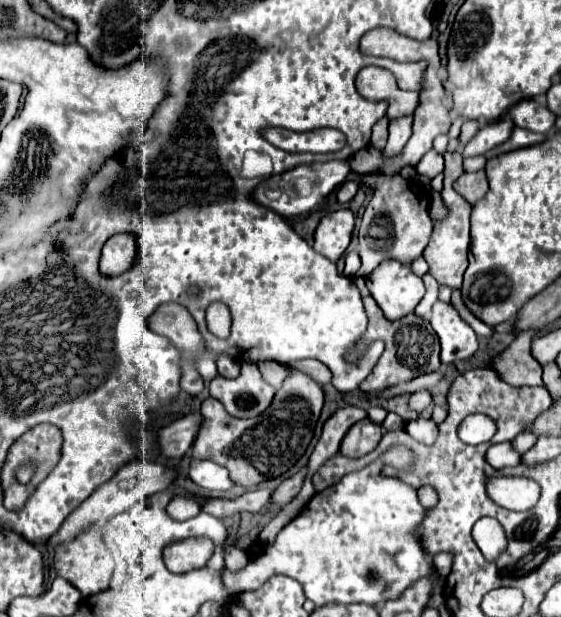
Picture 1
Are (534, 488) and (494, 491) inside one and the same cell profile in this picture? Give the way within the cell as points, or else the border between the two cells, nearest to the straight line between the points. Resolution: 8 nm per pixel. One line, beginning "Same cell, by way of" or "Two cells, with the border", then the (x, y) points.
Same cell, by way of (514, 493)

